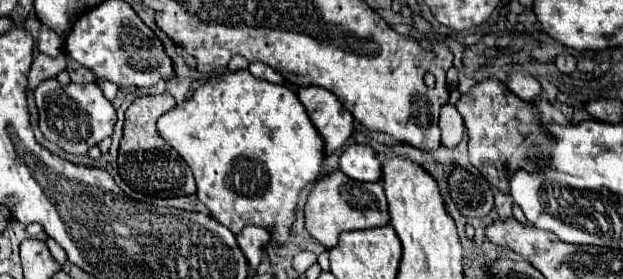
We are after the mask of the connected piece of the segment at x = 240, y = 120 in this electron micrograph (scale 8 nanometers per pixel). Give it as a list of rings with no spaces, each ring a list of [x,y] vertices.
[[[239,70],[235,74],[225,72],[197,88],[191,100],[177,104],[173,110],[163,114],[157,122],[157,130],[161,138],[189,164],[197,182],[197,198],[209,208],[217,222],[227,226],[233,234],[239,234],[245,226],[259,226],[271,234],[273,242],[289,242],[299,192],[323,174],[327,162],[325,140],[291,88],[257,80],[249,70]]]

